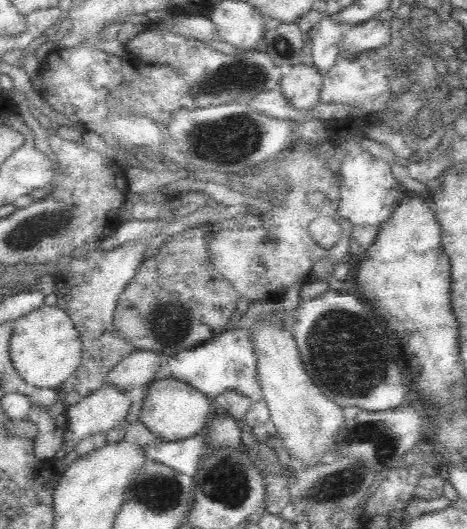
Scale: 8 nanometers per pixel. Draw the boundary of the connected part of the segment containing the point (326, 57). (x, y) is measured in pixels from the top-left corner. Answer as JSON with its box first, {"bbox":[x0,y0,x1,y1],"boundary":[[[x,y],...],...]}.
{"bbox":[306,16,344,75],"boundary":[[[330,16],[323,18],[306,34],[311,41],[310,64],[324,75],[340,59],[339,40],[344,26]]]}

